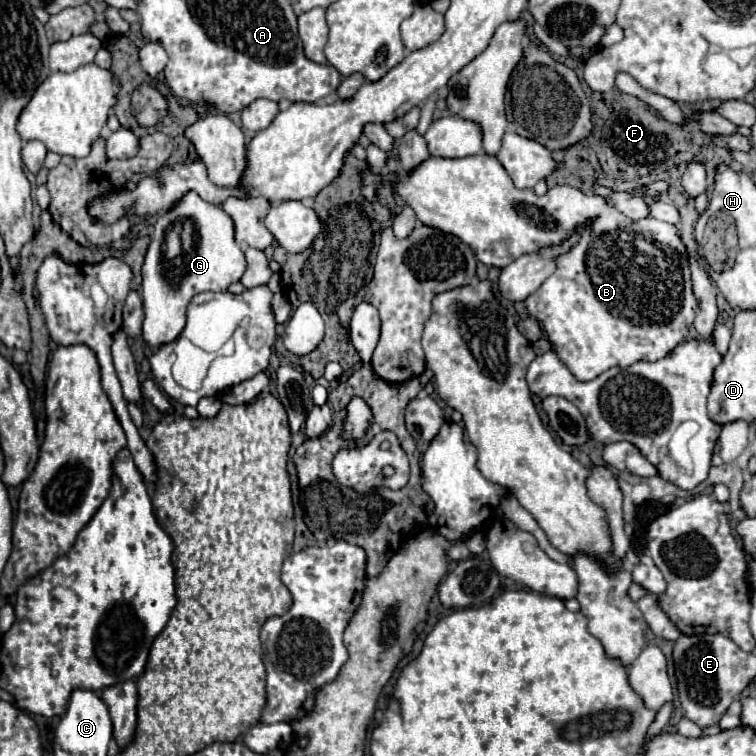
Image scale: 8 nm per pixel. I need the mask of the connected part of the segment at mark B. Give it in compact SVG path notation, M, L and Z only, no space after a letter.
M489 154L465 158L429 156L425 162L405 174L381 174L371 166L361 170L361 194L369 202L377 198L377 192L383 184L393 182L397 194L415 210L421 224L461 238L467 246L473 248L475 256L483 264L497 268L511 264L521 254L565 240L569 232L575 230L581 222L595 218L595 224L583 232L579 244L557 260L557 270L541 284L537 292L529 296L529 302L525 302L529 316L539 320L541 328L553 344L553 350L577 380L593 380L613 366L625 368L639 360L661 360L687 338L687 332L695 320L697 300L691 290L689 254L675 224L667 224L655 218L633 222L615 210L605 198L583 194L571 186L553 186L545 196L537 196L533 190L519 190L513 186L497 156Z

